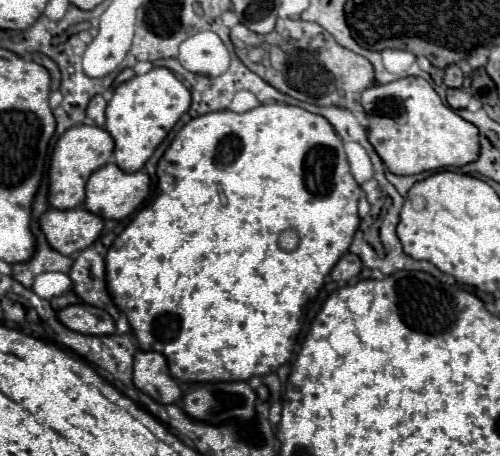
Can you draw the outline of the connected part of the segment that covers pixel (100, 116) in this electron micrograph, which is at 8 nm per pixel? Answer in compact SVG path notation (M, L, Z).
M95 96L89 106L87 106L87 116L97 124L97 126L105 126L105 98L103 96Z

